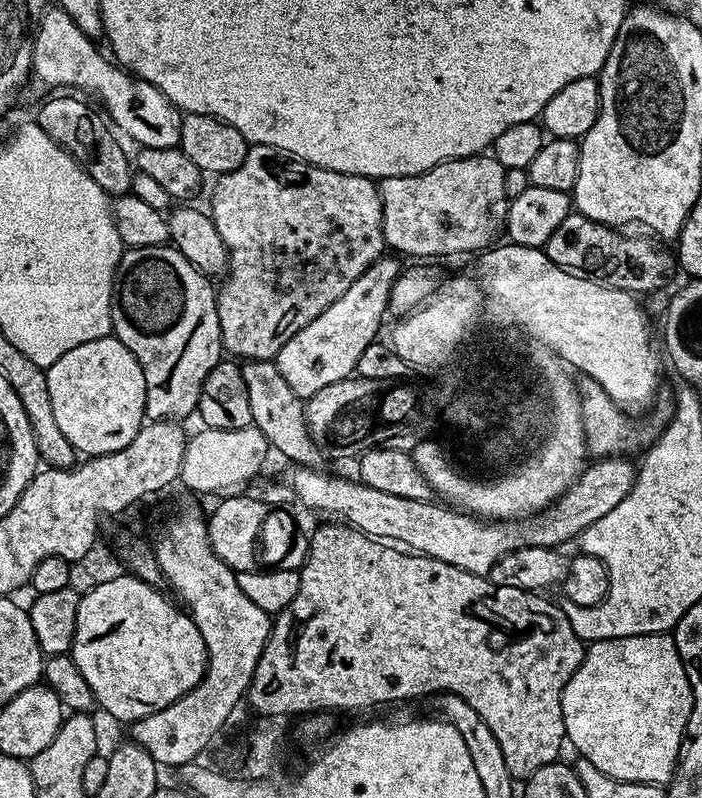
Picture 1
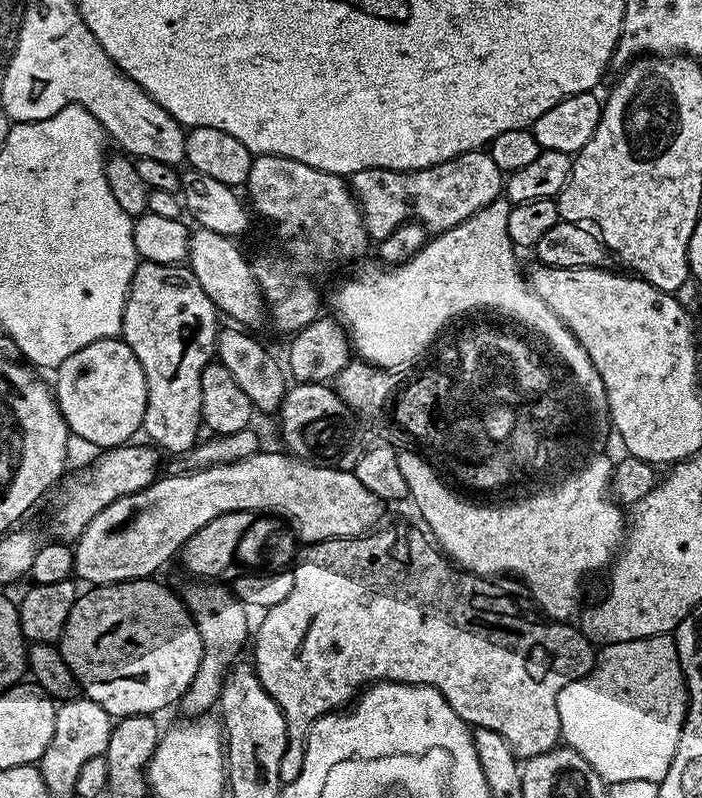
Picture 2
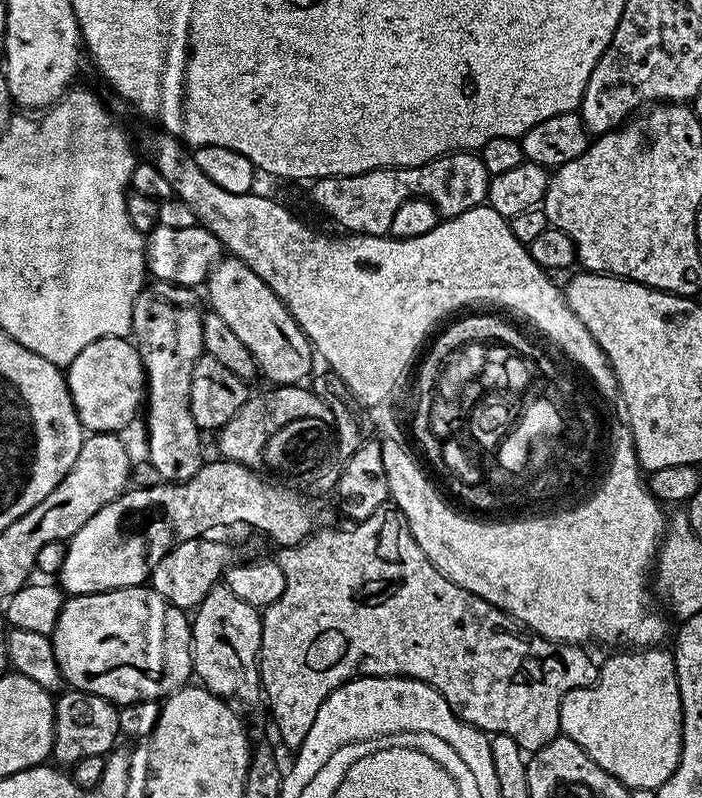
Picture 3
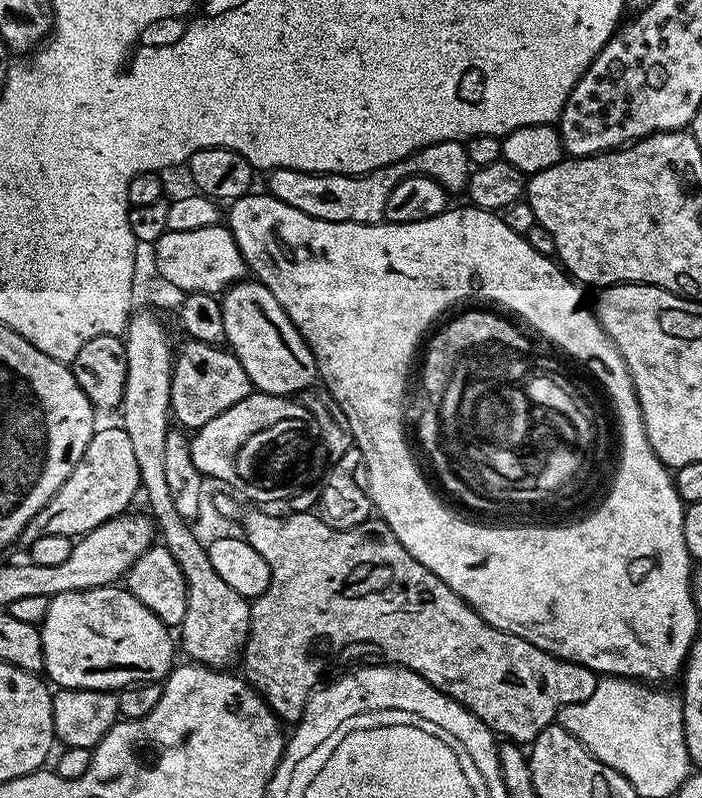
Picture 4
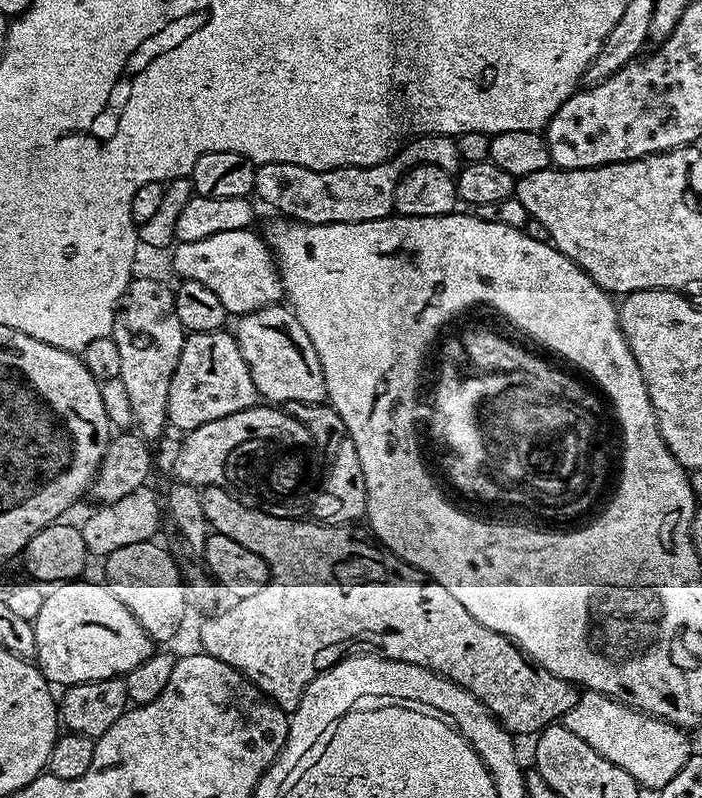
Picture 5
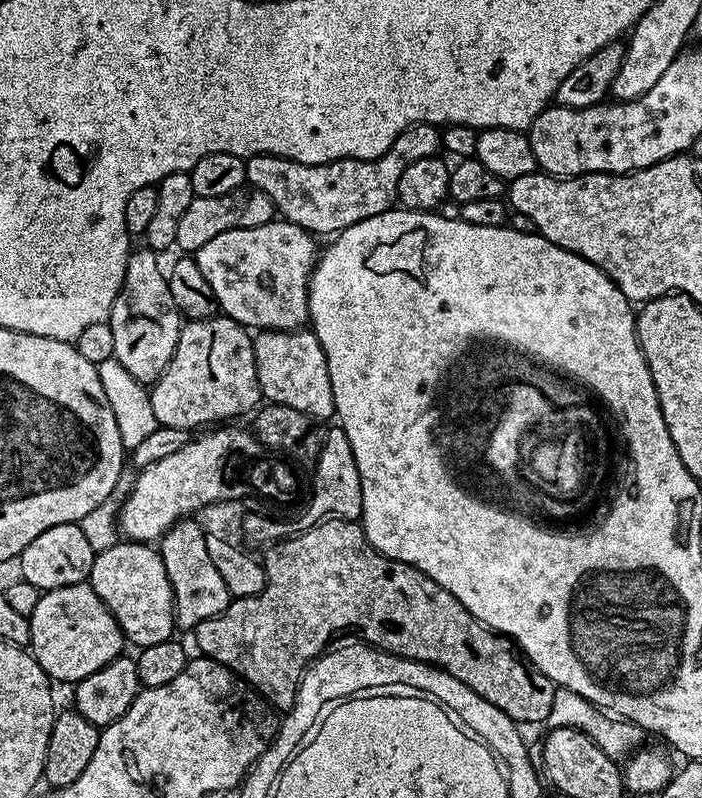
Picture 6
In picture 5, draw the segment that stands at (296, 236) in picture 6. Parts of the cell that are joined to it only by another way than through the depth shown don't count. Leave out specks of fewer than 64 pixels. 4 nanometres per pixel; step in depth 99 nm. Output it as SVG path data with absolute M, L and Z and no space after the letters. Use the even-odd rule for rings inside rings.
M246 228L226 230L226 234L210 234L210 238L202 238L199 242L179 242L171 249L170 255L172 268L180 280L202 282L202 286L214 290L214 294L218 294L218 302L222 302L224 309L233 317L239 318L259 308L280 304L285 299L284 284L280 281L276 257L259 231Z

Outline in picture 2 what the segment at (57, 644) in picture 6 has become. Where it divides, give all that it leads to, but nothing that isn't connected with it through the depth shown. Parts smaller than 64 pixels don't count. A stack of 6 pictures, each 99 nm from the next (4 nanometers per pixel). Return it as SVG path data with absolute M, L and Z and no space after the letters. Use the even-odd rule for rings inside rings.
M156 578L123 580L121 584L93 587L85 596L77 595L74 610L70 610L70 618L58 641L66 666L78 678L81 693L98 702L113 718L152 716L171 704L173 707L184 697L190 682L194 682L194 674L198 674L202 662L204 647L198 626L184 607L183 599L158 581Z

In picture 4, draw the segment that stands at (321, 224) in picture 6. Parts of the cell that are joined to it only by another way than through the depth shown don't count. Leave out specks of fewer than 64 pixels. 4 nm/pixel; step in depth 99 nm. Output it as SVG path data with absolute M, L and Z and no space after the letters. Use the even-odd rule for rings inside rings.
M447 140L420 148L412 156L393 164L382 166L363 176L333 176L315 172L299 172L293 168L274 168L267 173L267 191L274 198L326 222L354 222L355 224L379 224L384 220L386 202L394 194L394 186L411 176L429 176L441 184L450 194L463 193L472 177L474 165L468 157L468 149L459 140Z

